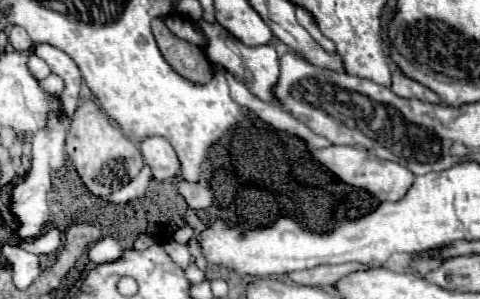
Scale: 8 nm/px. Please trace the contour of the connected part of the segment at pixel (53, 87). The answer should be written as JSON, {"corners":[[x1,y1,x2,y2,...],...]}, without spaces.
{"corners":[[50,74,48,78,40,80,40,86,42,86,48,94,54,94,54,96,60,96,62,90,64,90,64,82,62,82,62,78,58,78,56,74]]}

